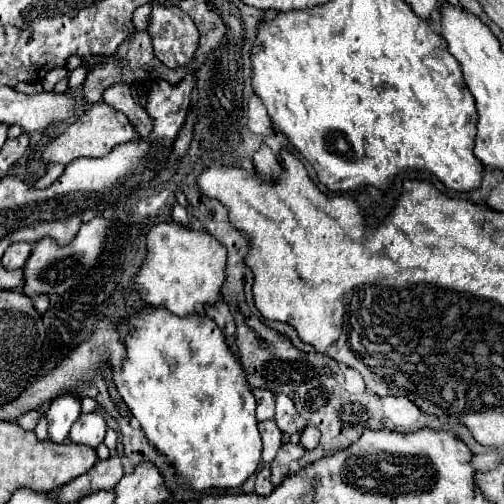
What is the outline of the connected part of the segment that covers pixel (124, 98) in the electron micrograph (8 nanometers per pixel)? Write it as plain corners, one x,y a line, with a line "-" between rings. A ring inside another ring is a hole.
118,82
118,84
112,84
110,88
106,88
104,100
106,100
110,106
114,106
116,110
124,112
126,118
130,120
130,124
136,128
136,132
138,132
140,136
148,136
148,134
150,134
152,120
146,116
146,110
142,110
142,106
134,100
132,90
130,90
128,84

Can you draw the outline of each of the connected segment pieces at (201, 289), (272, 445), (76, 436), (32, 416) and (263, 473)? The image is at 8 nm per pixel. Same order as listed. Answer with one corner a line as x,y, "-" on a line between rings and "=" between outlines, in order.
158,222
146,234
146,258
134,274
134,290
150,306
166,306
178,316
202,312
202,306
220,300
224,280
226,248
202,230
192,230
176,222
=
266,420
266,422
260,422
258,424
260,428
260,436
262,436
262,442
264,442
264,450
262,450
262,460
264,464
270,464
274,458
276,458
276,452
282,444
282,432
278,430
276,422
274,420
=
98,412
82,414
70,430
70,440
74,444
84,444
84,446
92,446
92,448
102,444
104,436
106,436
106,422
104,422
102,414
98,414
=
30,410
30,412
24,412
22,416
18,416
16,422
18,422
22,428
26,428
26,430
34,430
40,418
42,418
40,410
=
264,466
264,468
258,472
258,476
256,476
256,494
266,496
266,494
270,494
272,490
274,490
274,486
272,486
272,482
270,482
270,470

